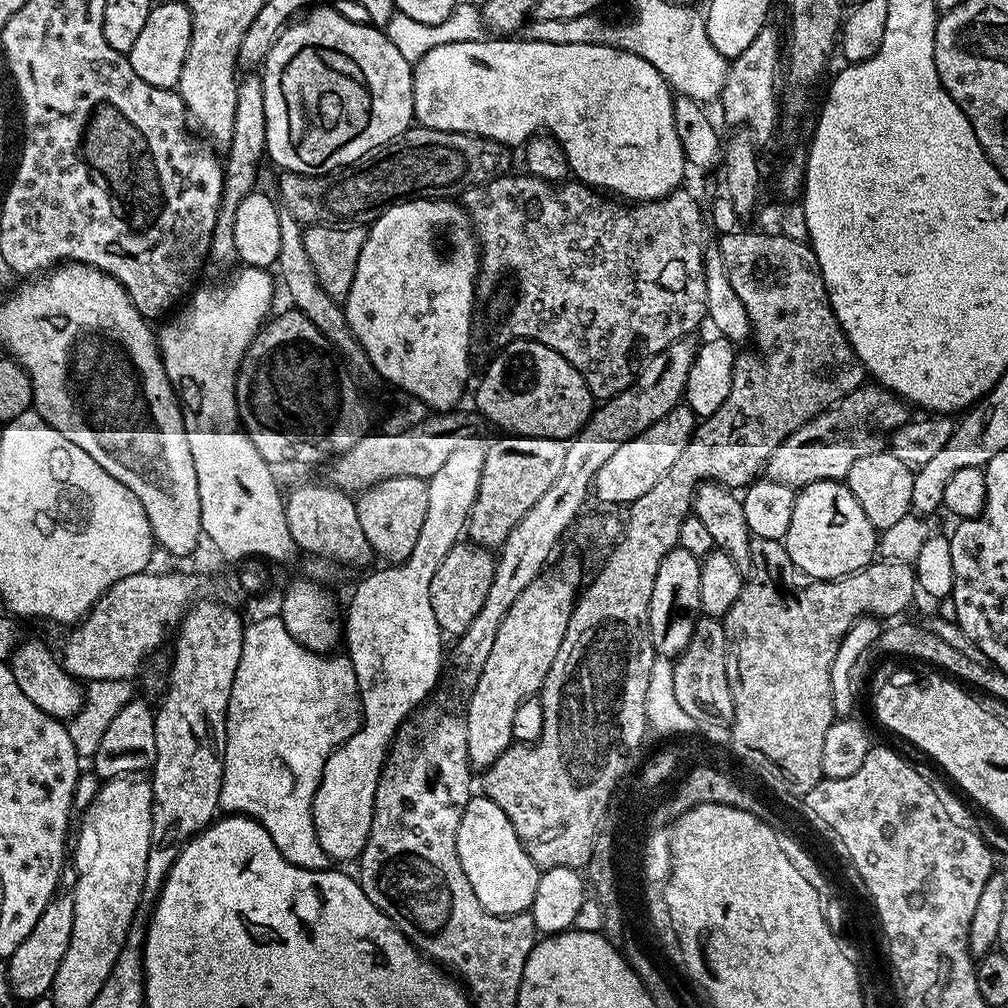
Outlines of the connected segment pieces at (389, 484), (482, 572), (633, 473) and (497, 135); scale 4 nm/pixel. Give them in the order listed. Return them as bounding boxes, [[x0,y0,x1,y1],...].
[[355,476,427,565],[430,542,496,638],[595,406,698,506],[412,38,686,202]]

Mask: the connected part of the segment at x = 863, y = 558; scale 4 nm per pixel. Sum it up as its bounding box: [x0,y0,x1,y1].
[783,480,878,580]

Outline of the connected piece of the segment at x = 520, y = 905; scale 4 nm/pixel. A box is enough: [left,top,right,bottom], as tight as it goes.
[458,794,541,916]

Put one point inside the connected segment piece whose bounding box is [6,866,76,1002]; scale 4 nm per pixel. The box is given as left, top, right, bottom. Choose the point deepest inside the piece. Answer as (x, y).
(32, 968)

